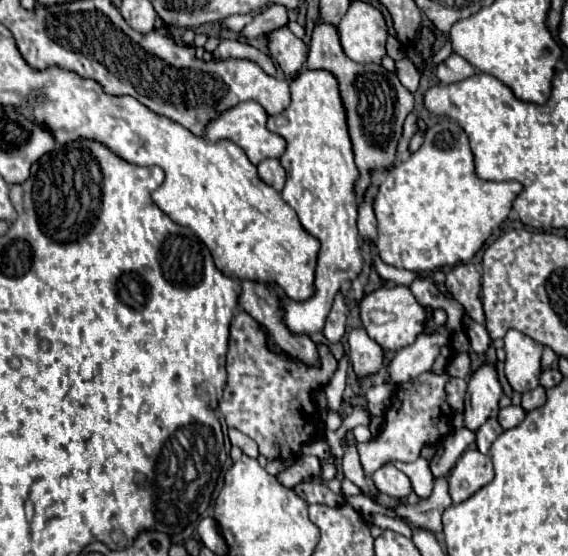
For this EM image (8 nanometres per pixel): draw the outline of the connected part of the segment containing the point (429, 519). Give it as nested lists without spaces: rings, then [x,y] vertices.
[[[439,477],[435,481],[435,487],[433,487],[433,493],[429,499],[419,501],[413,507],[411,505],[399,505],[399,507],[395,507],[395,511],[401,517],[407,517],[413,525],[417,525],[421,529],[441,533],[443,531],[441,517],[443,517],[443,511],[449,507],[451,507],[451,497],[447,493],[447,479]]]

